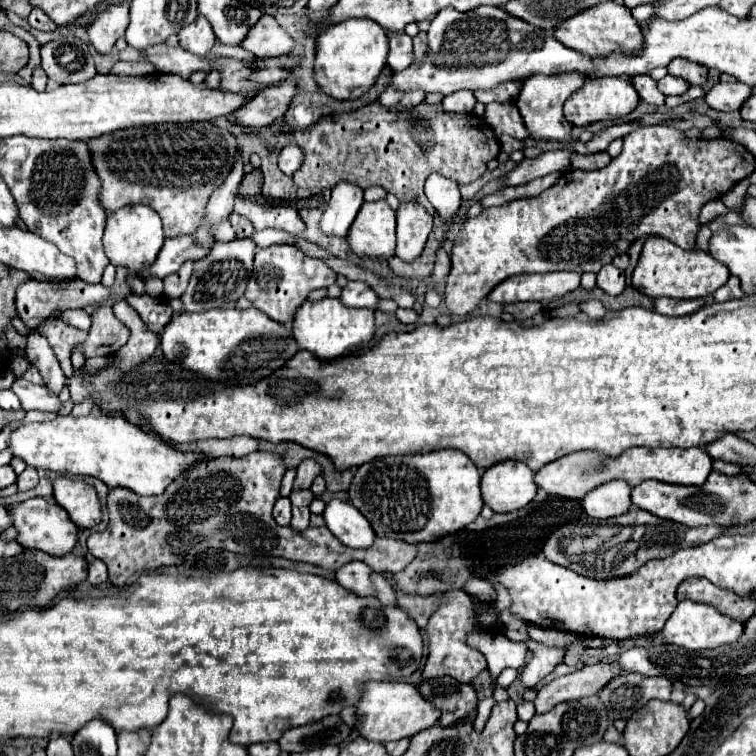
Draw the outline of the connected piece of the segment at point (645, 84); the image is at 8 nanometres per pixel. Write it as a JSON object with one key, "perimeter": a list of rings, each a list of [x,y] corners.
{"perimeter":[[[635,75],[633,79],[633,87],[637,89],[639,97],[651,105],[663,105],[665,103],[665,95],[657,89],[657,83],[649,77],[649,75]]]}

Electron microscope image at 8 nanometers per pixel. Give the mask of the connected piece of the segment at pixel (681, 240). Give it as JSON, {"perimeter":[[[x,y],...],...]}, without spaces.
{"perimeter":[[[641,125],[637,127],[635,131],[631,131],[629,135],[623,137],[623,151],[619,157],[615,157],[605,169],[599,169],[599,171],[567,171],[561,175],[561,179],[545,189],[541,195],[537,197],[525,197],[525,199],[515,199],[511,203],[505,203],[505,205],[499,205],[499,207],[485,207],[477,217],[473,219],[467,219],[463,223],[463,229],[459,231],[455,243],[453,243],[453,249],[451,249],[451,263],[453,263],[453,269],[451,269],[451,275],[447,279],[447,287],[445,287],[445,305],[447,309],[453,313],[453,315],[469,315],[483,299],[487,299],[487,295],[499,285],[503,283],[505,279],[513,277],[513,275],[519,275],[519,273],[547,273],[547,271],[579,271],[579,273],[585,273],[585,271],[593,271],[597,273],[603,265],[611,263],[611,259],[615,255],[621,255],[629,249],[629,245],[639,239],[641,235],[661,235],[669,241],[673,241],[675,245],[679,247],[685,247],[685,249],[691,249],[695,247],[695,237],[697,237],[697,231],[699,231],[699,211],[701,207],[711,201],[711,199],[719,199],[721,195],[725,195],[737,181],[745,179],[747,175],[751,175],[755,169],[755,157],[739,143],[735,143],[733,139],[727,139],[727,137],[719,137],[719,139],[687,139],[685,131],[681,129],[675,129],[673,125]]]}

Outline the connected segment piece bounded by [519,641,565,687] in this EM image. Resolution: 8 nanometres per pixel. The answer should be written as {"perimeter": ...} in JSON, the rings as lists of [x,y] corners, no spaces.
{"perimeter":[[[531,641],[529,649],[533,653],[533,657],[529,659],[529,663],[525,665],[525,669],[521,671],[519,679],[523,681],[523,685],[527,687],[535,687],[543,677],[547,677],[559,663],[563,663],[563,655],[565,649],[563,647],[551,647],[545,643],[537,643]]]}

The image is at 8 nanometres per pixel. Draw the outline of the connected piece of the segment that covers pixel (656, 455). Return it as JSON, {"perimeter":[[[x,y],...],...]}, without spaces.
{"perimeter":[[[633,447],[633,449],[627,449],[623,457],[619,459],[605,457],[603,453],[597,453],[597,451],[577,451],[577,453],[565,455],[557,461],[551,461],[543,469],[539,469],[535,475],[535,483],[551,495],[559,495],[565,499],[581,499],[587,491],[613,479],[623,479],[631,487],[647,479],[673,483],[673,485],[701,485],[707,481],[711,471],[713,471],[713,459],[699,447],[691,447],[691,449]]]}

